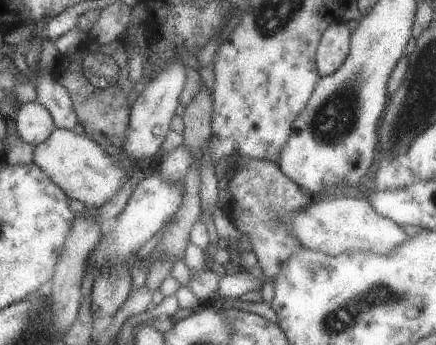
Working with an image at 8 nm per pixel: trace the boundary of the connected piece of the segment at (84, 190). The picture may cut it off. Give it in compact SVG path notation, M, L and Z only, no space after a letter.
M53 129L47 138L36 144L33 147L32 163L41 172L45 173L45 176L55 185L58 189L63 191L63 194L69 199L76 199L82 202L83 205L89 205L90 207L97 207L105 202L112 192L120 183L120 178L123 175L129 175L128 164L119 162L116 158L112 158L98 145L94 140L87 138L87 136L81 134L74 134L72 129Z

